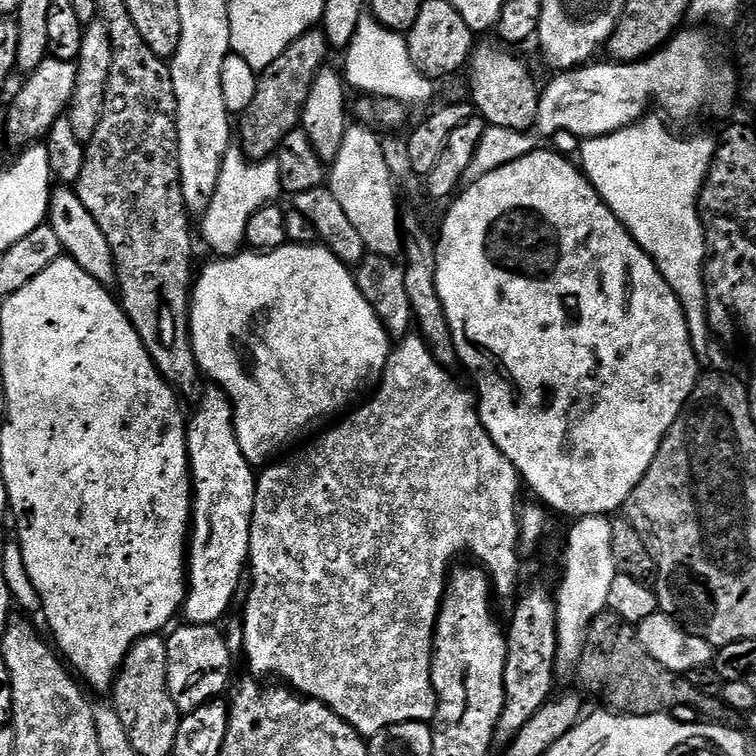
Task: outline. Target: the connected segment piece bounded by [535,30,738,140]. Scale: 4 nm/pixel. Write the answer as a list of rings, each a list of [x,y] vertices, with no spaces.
[[[685,30],[677,31],[676,35],[664,45],[663,48],[655,51],[650,56],[644,57],[642,60],[633,60],[631,62],[607,62],[608,64],[596,64],[597,62],[589,62],[581,67],[571,70],[561,71],[548,85],[543,85],[540,94],[540,105],[538,106],[538,118],[536,119],[535,131],[541,132],[542,135],[548,138],[555,137],[557,132],[569,132],[575,136],[581,137],[584,140],[593,140],[596,136],[608,136],[611,132],[622,130],[626,126],[636,123],[649,111],[651,104],[657,104],[661,108],[659,111],[665,117],[673,116],[676,120],[692,120],[695,116],[700,116],[709,108],[712,112],[724,112],[732,103],[737,103],[738,100],[738,81],[735,71],[731,67],[719,68],[714,61],[711,60],[712,44],[708,41],[708,36],[704,32],[684,32]]]

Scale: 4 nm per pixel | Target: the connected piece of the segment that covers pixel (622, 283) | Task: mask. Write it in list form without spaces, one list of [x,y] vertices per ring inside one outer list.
[[[537,150],[526,154],[526,158],[518,158],[518,162],[510,162],[478,178],[478,182],[467,185],[447,205],[448,213],[444,216],[440,236],[438,232],[436,285],[459,363],[464,363],[476,379],[480,420],[498,450],[502,450],[505,458],[516,467],[521,481],[527,487],[529,484],[540,495],[539,503],[547,506],[553,513],[561,512],[564,516],[572,516],[571,518],[608,516],[623,509],[634,486],[638,486],[646,470],[650,470],[650,462],[654,462],[664,435],[670,430],[670,426],[674,426],[685,402],[696,389],[696,382],[702,375],[702,364],[696,359],[692,349],[690,330],[686,326],[684,311],[674,290],[670,290],[666,278],[662,278],[656,263],[645,254],[642,246],[638,246],[638,242],[628,232],[628,227],[596,193],[596,188],[588,181],[588,177],[575,163],[572,165],[568,160],[571,159],[567,155],[555,150]]]

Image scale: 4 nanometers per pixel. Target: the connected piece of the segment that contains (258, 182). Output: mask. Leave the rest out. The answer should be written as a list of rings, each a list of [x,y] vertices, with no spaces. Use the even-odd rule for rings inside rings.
[[[229,147],[222,158],[222,170],[218,174],[218,186],[214,190],[214,198],[210,198],[210,206],[198,220],[198,236],[205,240],[216,251],[220,258],[235,256],[246,244],[246,225],[250,218],[267,204],[279,201],[280,179],[278,178],[278,162],[274,158],[267,160],[249,160],[248,155],[239,147]]]

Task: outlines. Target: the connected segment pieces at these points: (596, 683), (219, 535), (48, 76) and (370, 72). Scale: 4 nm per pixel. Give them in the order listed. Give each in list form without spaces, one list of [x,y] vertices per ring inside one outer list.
[[[607,610],[594,618],[586,634],[579,672],[585,690],[593,692],[605,709],[622,716],[662,716],[670,714],[674,706],[694,706],[704,718],[720,718],[726,712],[720,696],[702,694],[687,675],[666,670],[662,662],[654,662],[654,658],[646,654],[634,625]]]
[[[208,386],[186,427],[188,469],[192,471],[192,523],[186,557],[188,591],[184,594],[182,616],[190,624],[219,625],[249,567],[250,526],[258,476],[246,454],[242,454],[242,446],[238,446],[232,401],[223,388]]]
[[[49,55],[32,72],[27,73],[24,85],[16,92],[12,105],[8,108],[8,117],[4,120],[4,132],[12,144],[32,146],[43,141],[54,126],[55,120],[67,113],[72,103],[74,82],[76,81],[76,65],[70,60],[59,60]]]
[[[365,14],[360,19],[358,30],[352,39],[352,45],[347,48],[348,72],[346,80],[358,88],[360,93],[367,94],[381,101],[396,100],[399,104],[413,106],[424,104],[432,96],[433,81],[424,76],[414,66],[410,58],[408,41],[399,32],[391,32],[386,26],[379,24],[371,14]]]

